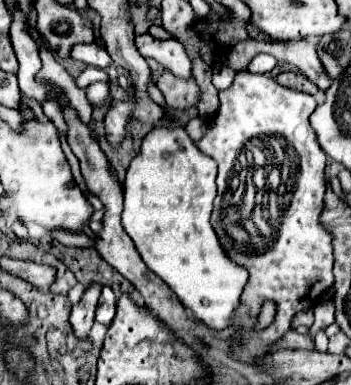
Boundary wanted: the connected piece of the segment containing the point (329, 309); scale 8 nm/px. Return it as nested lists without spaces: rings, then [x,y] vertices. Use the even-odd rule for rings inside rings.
[[[327,302],[327,304],[319,304],[315,306],[315,324],[309,328],[309,336],[313,338],[319,330],[327,328],[329,324],[333,324],[333,302]]]

